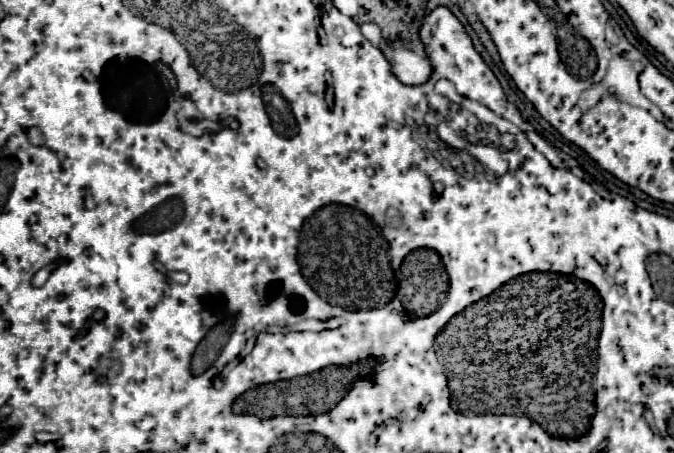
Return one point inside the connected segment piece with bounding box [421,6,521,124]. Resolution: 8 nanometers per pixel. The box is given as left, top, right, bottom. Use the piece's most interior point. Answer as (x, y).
(450, 49)

